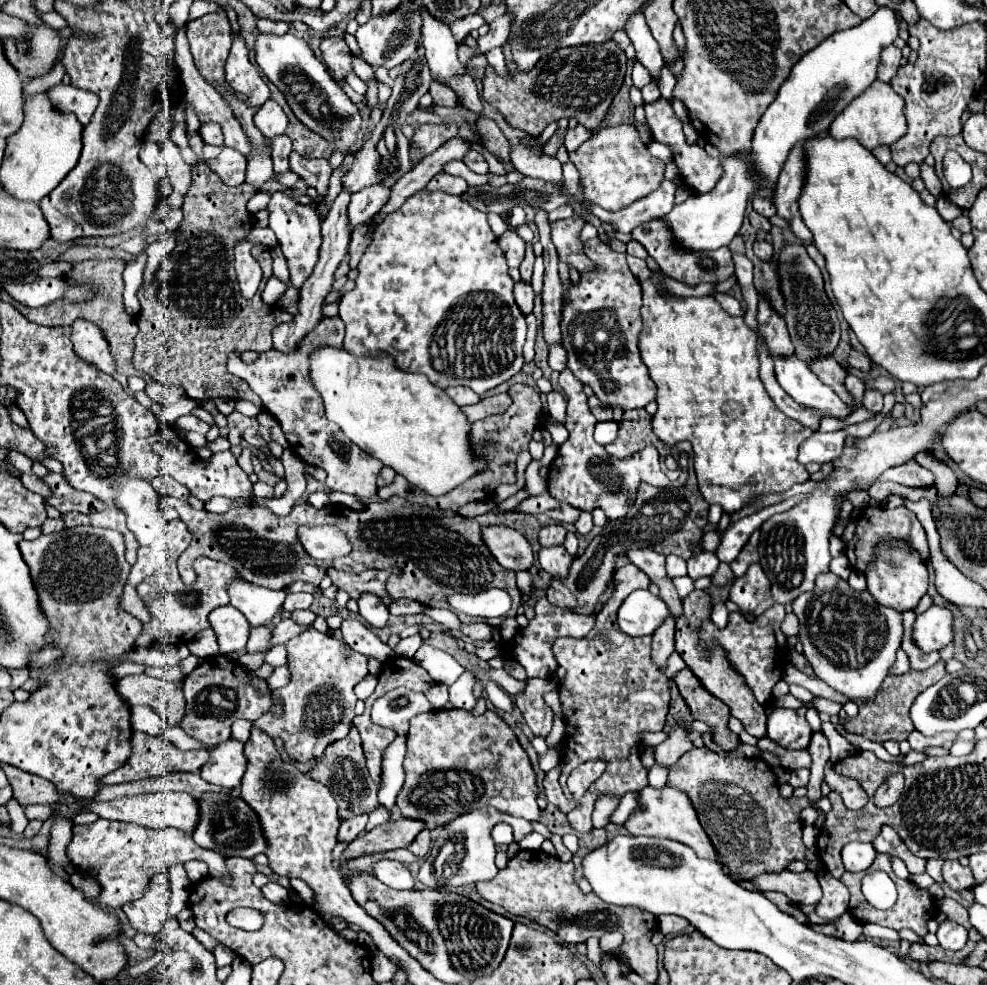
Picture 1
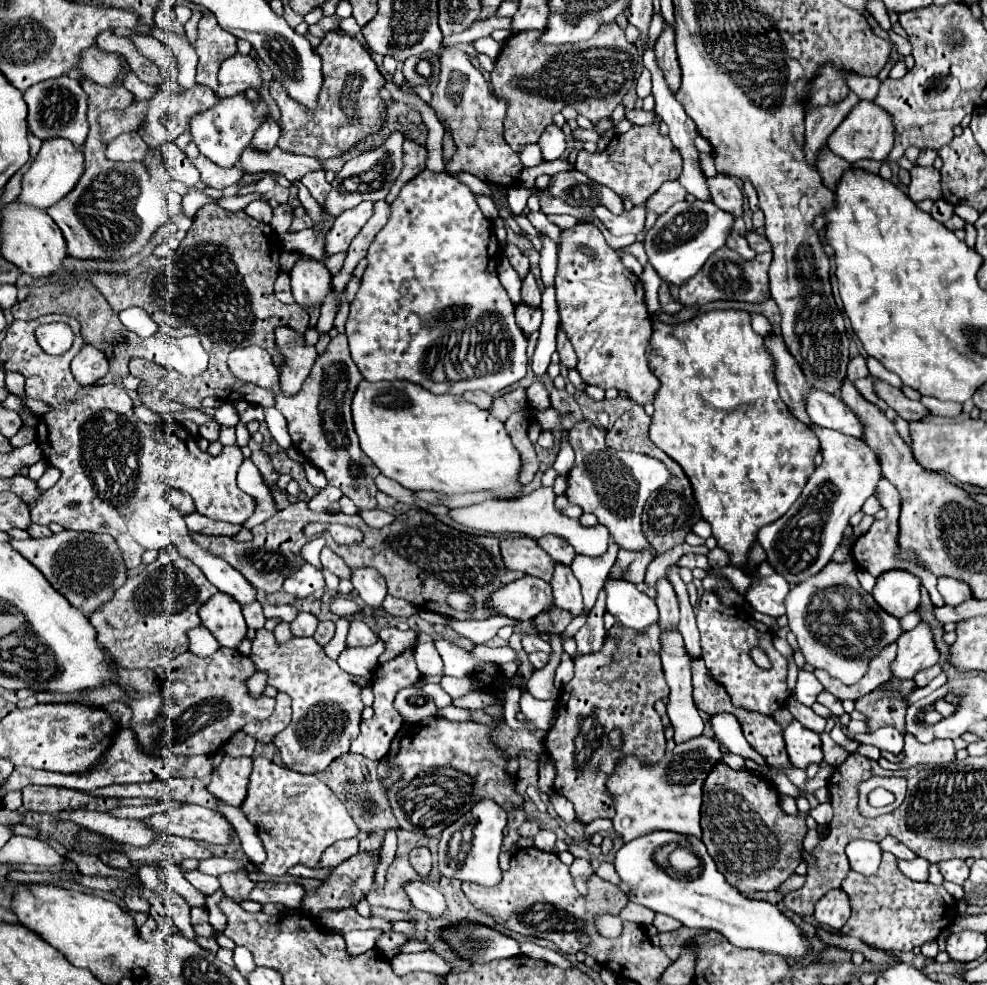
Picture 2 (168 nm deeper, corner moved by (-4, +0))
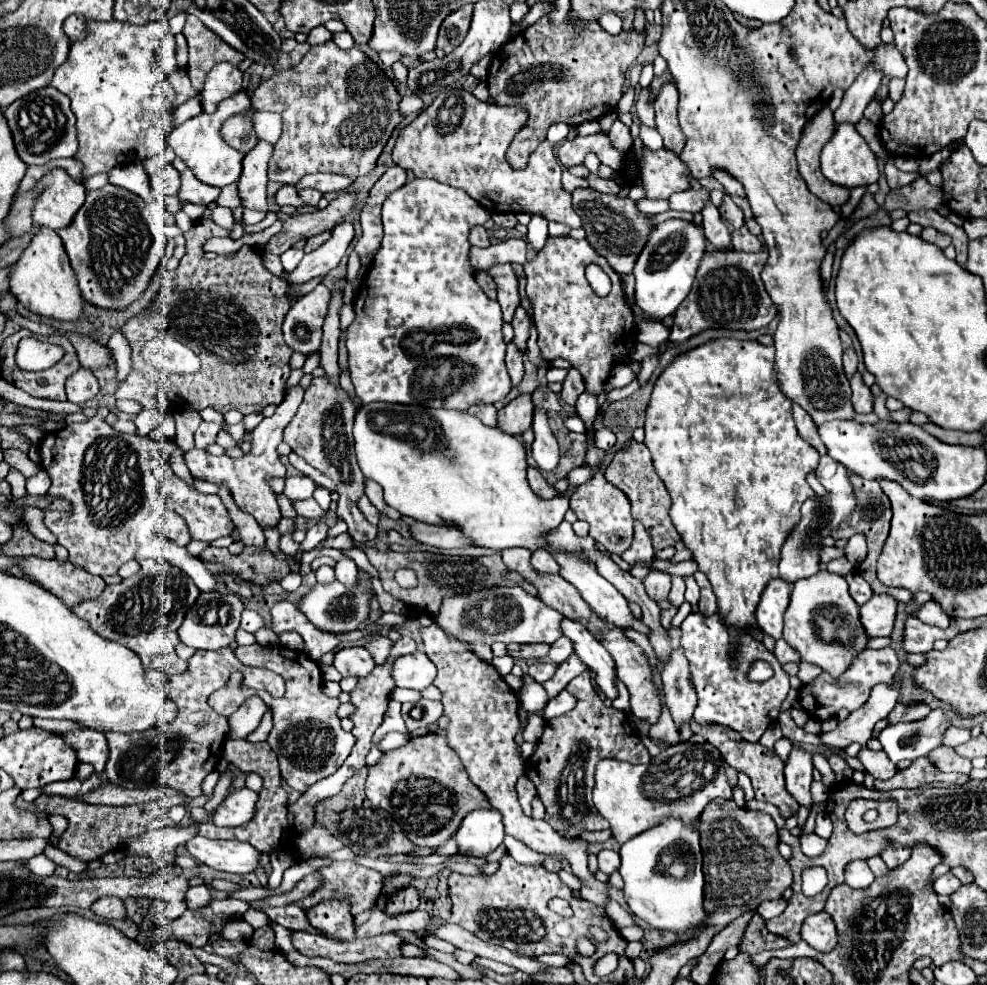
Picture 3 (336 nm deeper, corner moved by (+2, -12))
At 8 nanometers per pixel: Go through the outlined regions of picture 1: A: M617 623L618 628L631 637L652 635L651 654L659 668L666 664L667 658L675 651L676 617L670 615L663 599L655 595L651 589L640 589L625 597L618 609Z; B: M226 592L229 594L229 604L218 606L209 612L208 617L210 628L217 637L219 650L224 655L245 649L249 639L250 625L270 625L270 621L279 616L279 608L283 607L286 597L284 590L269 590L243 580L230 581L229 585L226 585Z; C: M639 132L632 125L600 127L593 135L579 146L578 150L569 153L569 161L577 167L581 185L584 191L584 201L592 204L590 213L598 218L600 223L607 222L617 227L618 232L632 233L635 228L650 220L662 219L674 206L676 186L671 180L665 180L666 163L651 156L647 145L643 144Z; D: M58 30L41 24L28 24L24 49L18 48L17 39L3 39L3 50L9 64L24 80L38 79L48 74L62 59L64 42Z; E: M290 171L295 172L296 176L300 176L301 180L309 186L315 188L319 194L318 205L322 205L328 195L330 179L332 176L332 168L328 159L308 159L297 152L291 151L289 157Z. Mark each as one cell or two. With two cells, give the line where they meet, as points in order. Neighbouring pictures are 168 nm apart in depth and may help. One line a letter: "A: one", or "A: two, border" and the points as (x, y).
A: two, border (670, 615), (664, 619), (652, 635)
B: two, border (229, 604), (247, 620), (249, 625)
C: two, border (663, 178), (655, 189), (619, 210), (606, 209), (597, 203), (592, 205)
D: one
E: one

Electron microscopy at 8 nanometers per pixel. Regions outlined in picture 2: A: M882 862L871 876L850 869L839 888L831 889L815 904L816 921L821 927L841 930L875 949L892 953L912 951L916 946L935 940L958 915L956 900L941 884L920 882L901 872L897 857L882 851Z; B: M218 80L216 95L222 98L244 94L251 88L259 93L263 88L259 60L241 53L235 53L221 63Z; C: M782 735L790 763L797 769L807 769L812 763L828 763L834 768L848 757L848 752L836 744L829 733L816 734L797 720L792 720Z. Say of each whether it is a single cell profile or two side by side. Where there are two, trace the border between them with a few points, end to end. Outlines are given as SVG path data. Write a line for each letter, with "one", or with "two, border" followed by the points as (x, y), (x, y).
A: two, border (840, 887), (848, 896), (850, 906), (849, 917), (841, 929)
B: one
C: two, border (820, 734), (819, 739), (823, 762)

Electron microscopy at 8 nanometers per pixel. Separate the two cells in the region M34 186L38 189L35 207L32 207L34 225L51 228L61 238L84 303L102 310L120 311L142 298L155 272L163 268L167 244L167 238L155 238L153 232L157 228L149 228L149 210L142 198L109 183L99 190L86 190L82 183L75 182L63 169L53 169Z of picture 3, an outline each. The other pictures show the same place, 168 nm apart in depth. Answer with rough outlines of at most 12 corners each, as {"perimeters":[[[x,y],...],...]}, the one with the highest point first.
{"perimeters":[[[63,169],[38,180],[34,225],[68,228],[85,186]],[[86,190],[56,231],[84,303],[126,310],[165,260],[141,197]]]}

